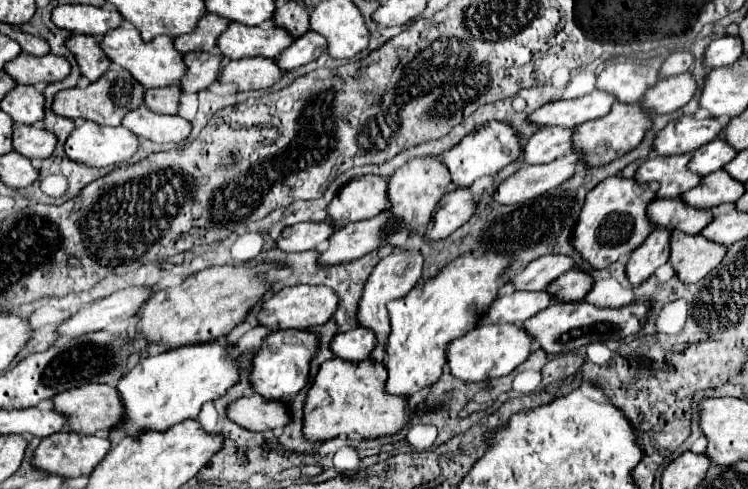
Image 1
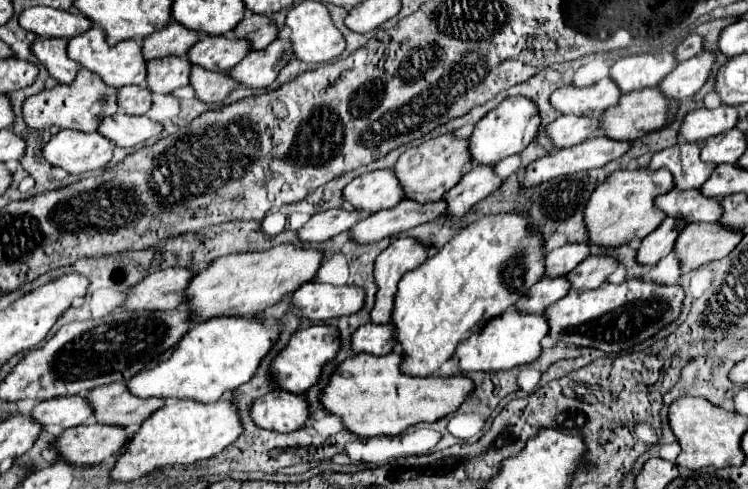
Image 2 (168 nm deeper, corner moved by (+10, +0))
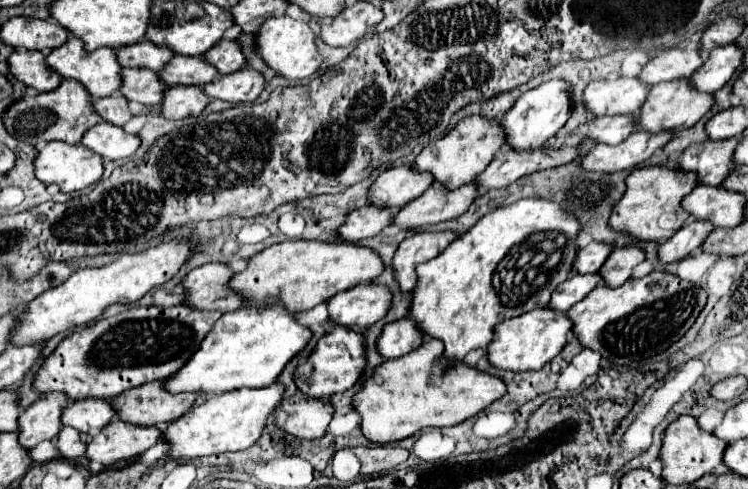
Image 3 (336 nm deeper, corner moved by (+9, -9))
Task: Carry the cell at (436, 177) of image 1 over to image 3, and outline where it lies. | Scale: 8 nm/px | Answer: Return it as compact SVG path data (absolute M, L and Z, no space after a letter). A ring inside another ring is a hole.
M471 115L461 119L443 139L433 141L431 145L427 145L415 159L415 169L421 171L429 171L433 175L433 179L441 181L443 185L449 185L449 189L453 187L461 187L471 183L495 157L495 153L505 147L505 131L501 127L501 123L493 123L483 115Z

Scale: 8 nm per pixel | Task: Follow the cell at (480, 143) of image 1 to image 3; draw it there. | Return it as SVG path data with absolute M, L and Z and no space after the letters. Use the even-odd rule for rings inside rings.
M551 79L531 91L525 91L517 103L501 119L507 133L507 145L515 149L537 149L549 137L553 137L571 117L571 93L573 87L565 79Z

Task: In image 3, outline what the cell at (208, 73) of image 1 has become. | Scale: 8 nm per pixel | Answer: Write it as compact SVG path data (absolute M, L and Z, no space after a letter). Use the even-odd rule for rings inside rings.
M121 69L119 93L129 101L137 101L145 107L159 105L163 89L167 87L161 85L161 81L157 81L157 73L149 69Z

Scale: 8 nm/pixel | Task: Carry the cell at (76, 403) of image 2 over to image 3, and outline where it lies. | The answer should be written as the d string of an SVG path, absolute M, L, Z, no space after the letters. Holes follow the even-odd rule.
M81 399L81 401L73 401L61 421L63 425L71 425L73 429L81 431L81 433L89 433L91 429L103 429L113 417L115 417L115 407L113 407L113 399Z

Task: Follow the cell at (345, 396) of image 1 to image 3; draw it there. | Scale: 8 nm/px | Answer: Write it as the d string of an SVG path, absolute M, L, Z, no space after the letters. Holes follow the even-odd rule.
M427 339L413 353L397 357L397 359L389 359L383 365L379 365L375 369L373 377L369 381L365 381L363 389L355 395L353 405L361 413L363 435L369 441L393 443L393 441L411 437L425 427L451 427L451 425L463 423L465 419L471 419L473 415L483 411L487 405L491 405L499 397L503 397L505 393L507 393L507 387L499 377L483 373L477 367L465 365L461 359L443 357L443 343L437 339Z

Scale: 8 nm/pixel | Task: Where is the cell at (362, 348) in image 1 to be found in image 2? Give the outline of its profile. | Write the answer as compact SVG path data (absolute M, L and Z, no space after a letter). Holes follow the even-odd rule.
M364 324L350 336L354 354L390 354L392 352L392 328L388 324Z

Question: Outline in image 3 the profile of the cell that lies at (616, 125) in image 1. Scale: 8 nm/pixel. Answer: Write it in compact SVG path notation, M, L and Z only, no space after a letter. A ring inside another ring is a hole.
M677 79L677 81L667 81L667 83L659 83L653 85L649 91L649 97L645 101L645 105L641 107L639 113L639 127L645 131L677 131L677 129L689 129L693 127L711 107L715 105L713 93L703 93L699 91L689 79Z

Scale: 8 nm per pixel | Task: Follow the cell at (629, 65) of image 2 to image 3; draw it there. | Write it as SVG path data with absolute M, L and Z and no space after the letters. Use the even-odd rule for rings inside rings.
M689 39L681 41L681 48L685 49L665 49L665 51L661 51L657 57L653 57L647 63L647 67L641 71L639 77L647 85L657 85L661 81L691 77L703 65L699 45L693 46L696 43Z

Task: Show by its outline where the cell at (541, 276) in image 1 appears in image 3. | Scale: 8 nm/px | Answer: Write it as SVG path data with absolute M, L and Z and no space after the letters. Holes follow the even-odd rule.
M589 243L577 253L577 261L573 265L575 271L577 273L597 273L613 249L615 247L607 243Z

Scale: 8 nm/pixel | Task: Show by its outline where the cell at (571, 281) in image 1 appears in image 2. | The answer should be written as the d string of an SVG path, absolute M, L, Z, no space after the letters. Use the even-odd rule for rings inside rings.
M588 256L584 258L572 272L568 272L566 280L576 290L594 290L604 284L604 280L616 270L616 260L608 256Z

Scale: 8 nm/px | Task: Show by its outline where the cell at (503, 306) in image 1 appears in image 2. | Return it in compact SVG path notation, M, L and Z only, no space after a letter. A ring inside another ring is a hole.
M542 278L528 290L526 296L522 296L514 304L514 310L528 312L528 314L542 314L550 304L564 298L568 290L570 290L570 284L566 282L566 278L552 278L552 280Z

